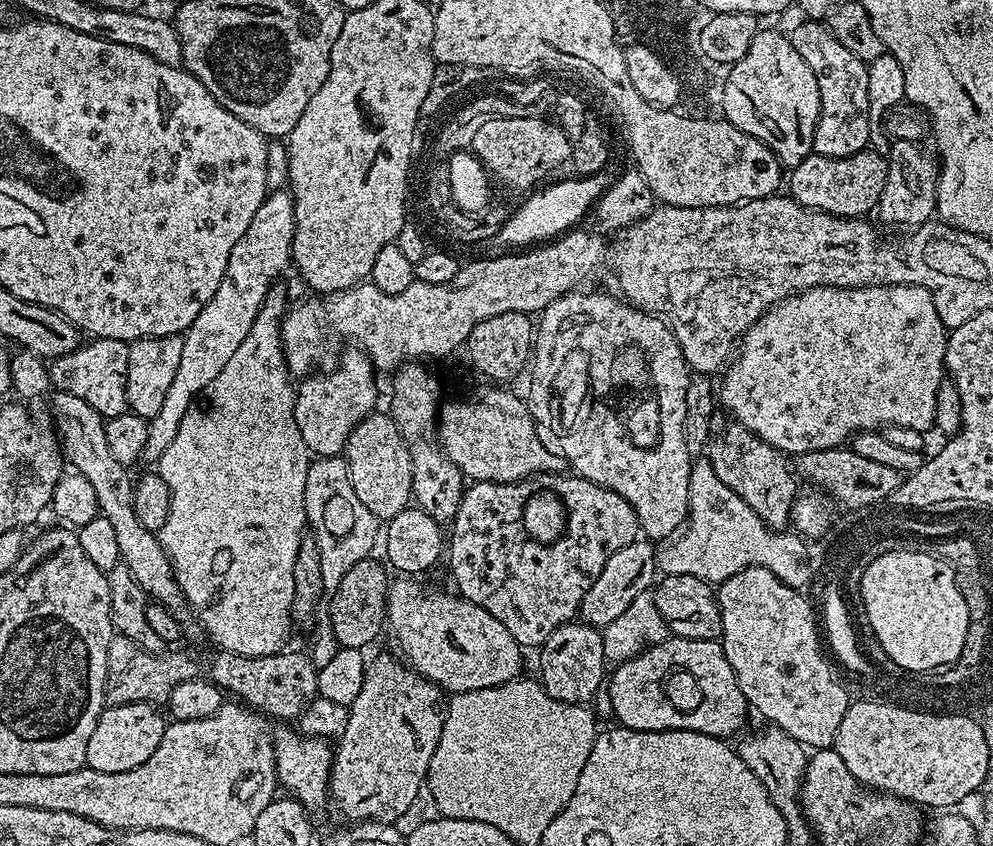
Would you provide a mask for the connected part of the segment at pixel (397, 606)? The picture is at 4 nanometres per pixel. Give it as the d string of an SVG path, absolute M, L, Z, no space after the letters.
M396 578L388 585L388 612L386 615L387 631L392 631L392 636L396 639L396 644L400 647L399 655L417 672L420 676L425 676L430 682L434 682L443 688L445 693L455 694L458 692L469 692L475 688L497 688L506 682L517 679L521 675L520 672L520 655L522 649L518 641L512 637L510 630L506 630L506 626L502 626L502 622L498 622L498 618L494 618L494 614L490 614L486 610L482 610L482 606L478 606L474 602L465 600L459 594L451 594L447 596L444 592L427 592L422 585L419 584L419 579L416 578Z

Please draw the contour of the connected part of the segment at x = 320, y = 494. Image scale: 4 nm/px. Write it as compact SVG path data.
M321 456L313 459L307 468L305 497L307 525L318 542L321 555L321 573L324 595L320 598L321 607L328 607L330 597L338 590L342 575L354 566L355 562L367 559L376 544L381 531L380 521L361 503L349 480L345 459L339 456Z

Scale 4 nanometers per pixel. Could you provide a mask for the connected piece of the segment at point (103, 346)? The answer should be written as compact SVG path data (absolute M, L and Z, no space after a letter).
M92 338L81 343L80 347L70 350L70 354L48 364L51 387L56 392L82 398L82 402L94 406L94 410L98 410L98 414L105 418L129 411L126 398L126 382L130 370L128 345L129 341L114 338Z

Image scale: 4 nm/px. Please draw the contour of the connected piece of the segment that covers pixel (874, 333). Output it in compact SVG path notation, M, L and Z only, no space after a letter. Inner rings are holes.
M879 284L869 288L808 288L766 309L762 318L754 322L744 332L738 344L734 359L727 365L723 373L724 381L718 384L718 400L729 412L731 419L737 424L746 426L754 434L758 434L770 446L785 454L799 454L841 447L851 441L857 432L880 430L885 426L906 426L910 430L927 433L927 428L934 425L934 398L938 398L938 386L945 379L944 351L948 337L942 318L938 318L938 310L934 310L934 298L922 286L913 284Z

